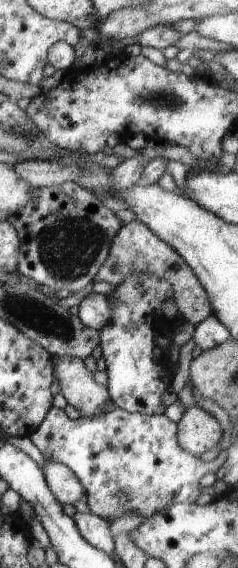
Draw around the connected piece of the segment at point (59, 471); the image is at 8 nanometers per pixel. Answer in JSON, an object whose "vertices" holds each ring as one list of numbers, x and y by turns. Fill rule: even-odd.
{"vertices":[[46,458,45,460,41,470,54,497,62,505,66,503,74,504,75,501,84,499,84,488,81,481,74,475,74,472,62,462]]}

